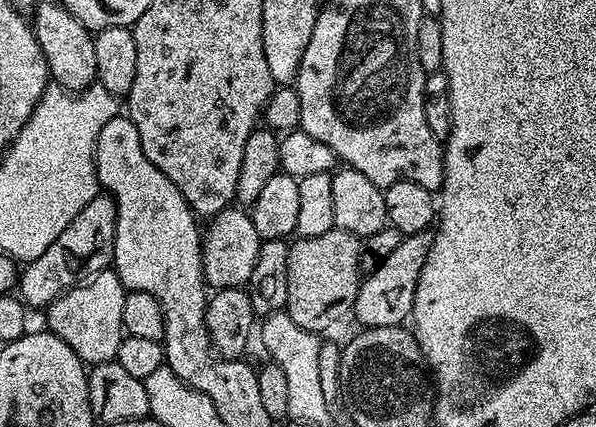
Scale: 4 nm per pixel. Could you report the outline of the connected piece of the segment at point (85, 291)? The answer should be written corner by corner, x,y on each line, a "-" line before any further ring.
114,270
101,271
64,295
57,296
45,308
46,330
61,337
61,341
65,341
85,365
112,362
125,337
121,313
125,310
126,296
127,291

